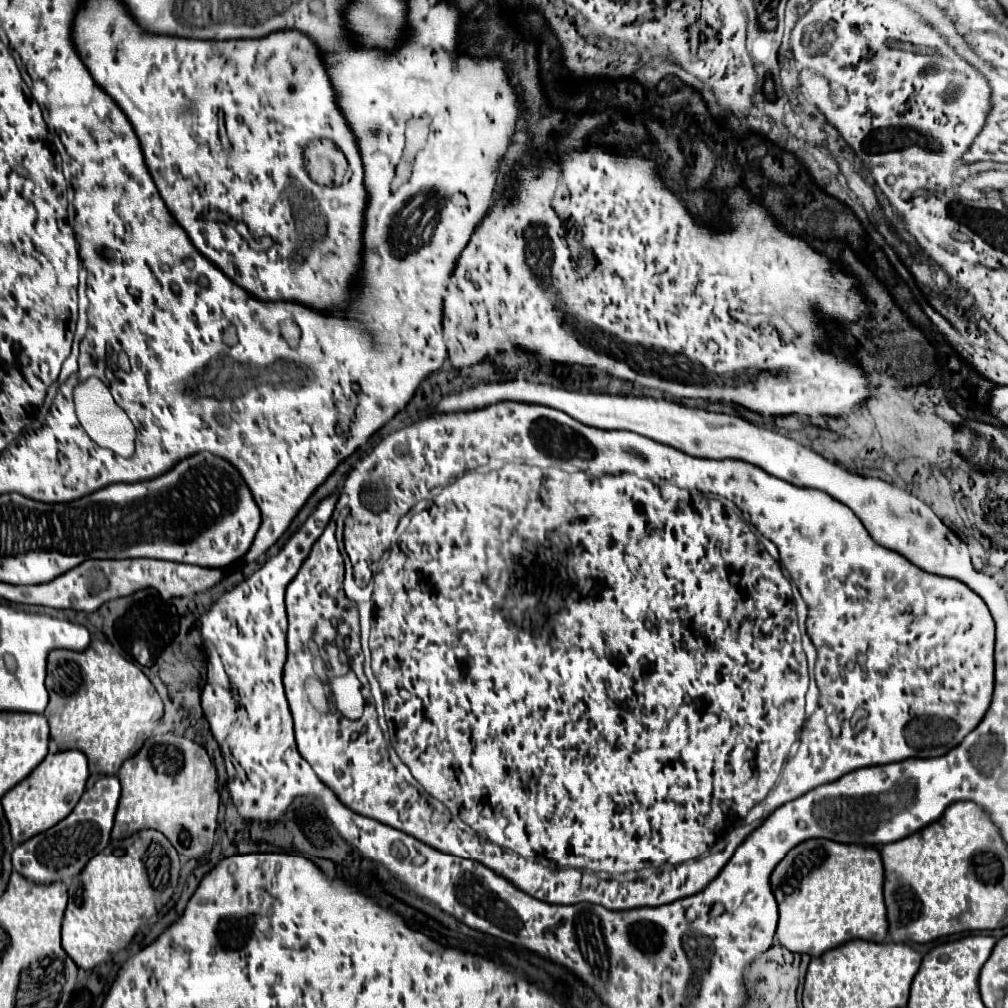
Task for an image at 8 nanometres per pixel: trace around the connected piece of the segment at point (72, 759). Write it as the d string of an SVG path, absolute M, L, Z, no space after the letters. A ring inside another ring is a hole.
M65 750L59 754L47 754L47 758L23 782L11 788L1 800L13 840L21 844L67 818L77 806L81 794L85 792L87 778L89 778L87 756L83 752Z

